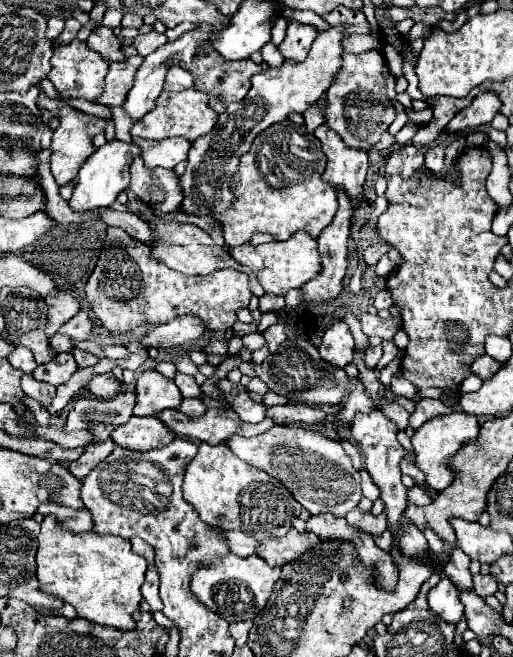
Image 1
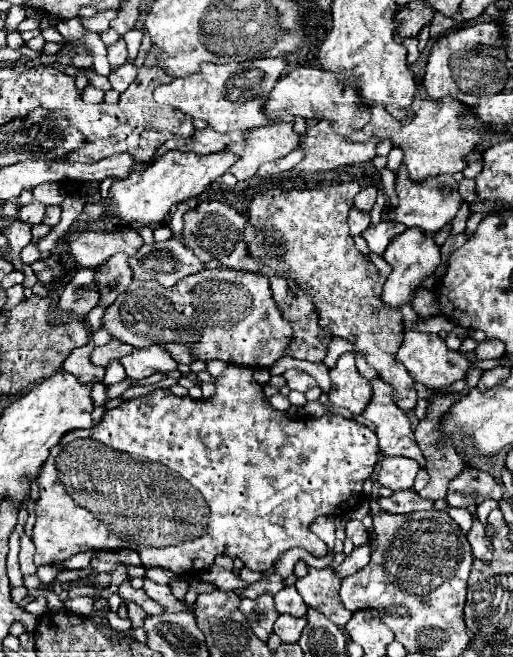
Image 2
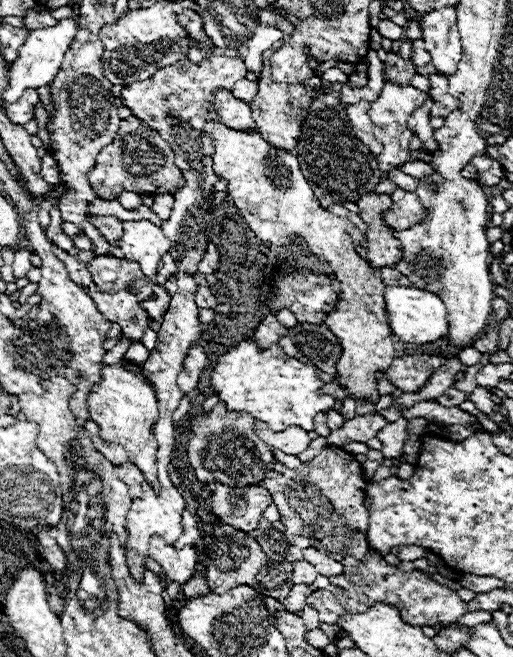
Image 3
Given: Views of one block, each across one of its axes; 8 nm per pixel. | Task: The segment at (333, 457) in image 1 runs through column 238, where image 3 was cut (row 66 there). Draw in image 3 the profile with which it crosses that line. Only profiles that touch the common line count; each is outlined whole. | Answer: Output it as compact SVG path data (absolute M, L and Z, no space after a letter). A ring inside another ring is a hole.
M446 6L446 8L424 14L422 38L426 40L426 46L428 46L428 52L432 56L436 70L442 76L452 76L462 56L454 6Z

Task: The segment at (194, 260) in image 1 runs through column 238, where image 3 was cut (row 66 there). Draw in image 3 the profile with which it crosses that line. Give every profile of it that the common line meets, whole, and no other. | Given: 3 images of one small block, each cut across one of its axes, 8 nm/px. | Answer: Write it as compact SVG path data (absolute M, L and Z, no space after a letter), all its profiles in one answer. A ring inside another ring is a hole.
M266 52L262 78L258 80L258 94L250 102L252 118L256 120L256 130L264 136L264 140L268 140L268 144L272 144L276 150L292 152L296 148L298 140L300 140L302 120L304 120L310 104L312 104L312 98L310 98L308 90L302 84L290 86L290 84L272 82L272 78L270 78L270 62L268 62L268 52Z

